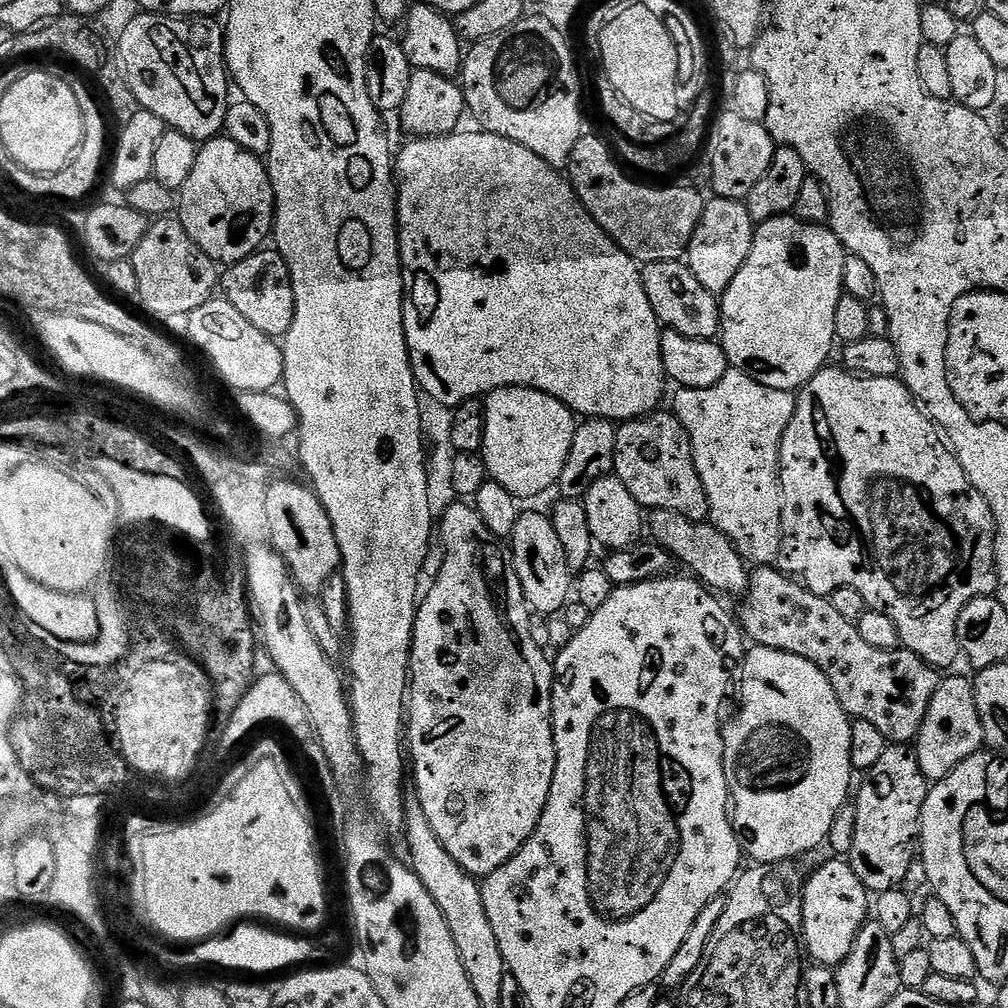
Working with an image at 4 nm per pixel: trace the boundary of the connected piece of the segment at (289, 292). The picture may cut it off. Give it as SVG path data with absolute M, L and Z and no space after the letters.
M261 250L242 258L242 262L231 265L225 272L228 273L222 276L223 299L230 301L250 326L258 326L270 337L283 337L294 318L294 286L283 254Z

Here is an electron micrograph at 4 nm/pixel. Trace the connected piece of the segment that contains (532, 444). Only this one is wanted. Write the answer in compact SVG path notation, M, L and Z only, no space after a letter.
M513 386L511 388L493 388L483 401L483 406L484 447L482 449L482 455L486 462L486 466L488 467L489 477L493 480L497 480L502 486L506 486L506 490L510 490L510 494L517 498L523 498L523 496L540 496L547 490L547 488L555 489L560 483L560 475L564 469L565 462L568 461L570 446L574 442L574 434L576 433L576 426L578 423L577 417L574 413L569 410L561 400L554 398L548 392L539 392L537 388L521 388L519 386Z

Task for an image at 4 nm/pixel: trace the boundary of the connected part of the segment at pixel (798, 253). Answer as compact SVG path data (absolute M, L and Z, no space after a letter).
M792 214L775 216L755 229L750 254L719 301L718 340L726 350L729 365L751 373L768 387L788 392L803 388L829 363L832 344L837 343L834 310L838 310L840 297L845 295L844 245L832 233L831 227L794 217Z

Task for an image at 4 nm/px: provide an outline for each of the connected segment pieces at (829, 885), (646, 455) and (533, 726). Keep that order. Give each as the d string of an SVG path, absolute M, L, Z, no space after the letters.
M832 858L828 860L808 881L802 884L802 918L804 919L804 931L802 933L806 952L813 957L813 961L829 966L838 966L846 954L852 949L854 938L860 932L861 926L870 916L870 892L858 878L858 874L852 869L851 863L844 858Z
M655 410L617 427L614 475L645 510L668 508L691 520L708 516L706 490L695 469L688 431L671 411Z
M456 502L444 512L444 521L439 521L438 536L444 539L444 565L428 593L423 593L416 610L416 626L412 631L412 654L410 657L410 699L406 704L406 748L410 753L410 772L416 775L414 791L434 826L434 834L442 842L444 849L462 866L470 876L489 876L498 866L505 864L523 844L534 834L550 798L550 786L554 782L556 751L554 750L554 730L552 729L552 674L553 661L549 653L530 638L530 609L522 594L522 582L514 570L510 552L502 545L501 537L495 536L476 512L475 507L464 502Z

